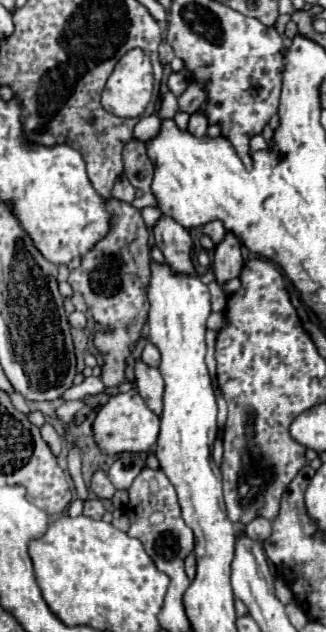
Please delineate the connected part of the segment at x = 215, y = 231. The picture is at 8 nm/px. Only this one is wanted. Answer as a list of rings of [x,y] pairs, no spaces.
[[[210,221],[210,223],[204,225],[202,231],[214,241],[214,245],[218,245],[224,239],[224,235],[226,235],[226,229],[224,229],[222,221]]]

